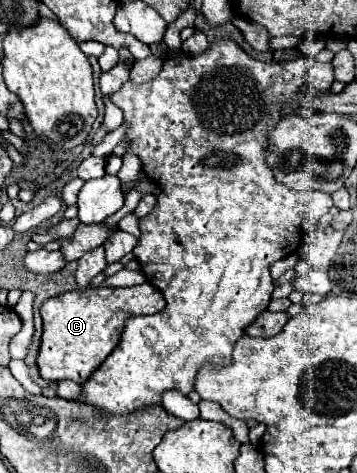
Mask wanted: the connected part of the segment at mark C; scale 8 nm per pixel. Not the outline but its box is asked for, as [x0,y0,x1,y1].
[38,283,166,385]

